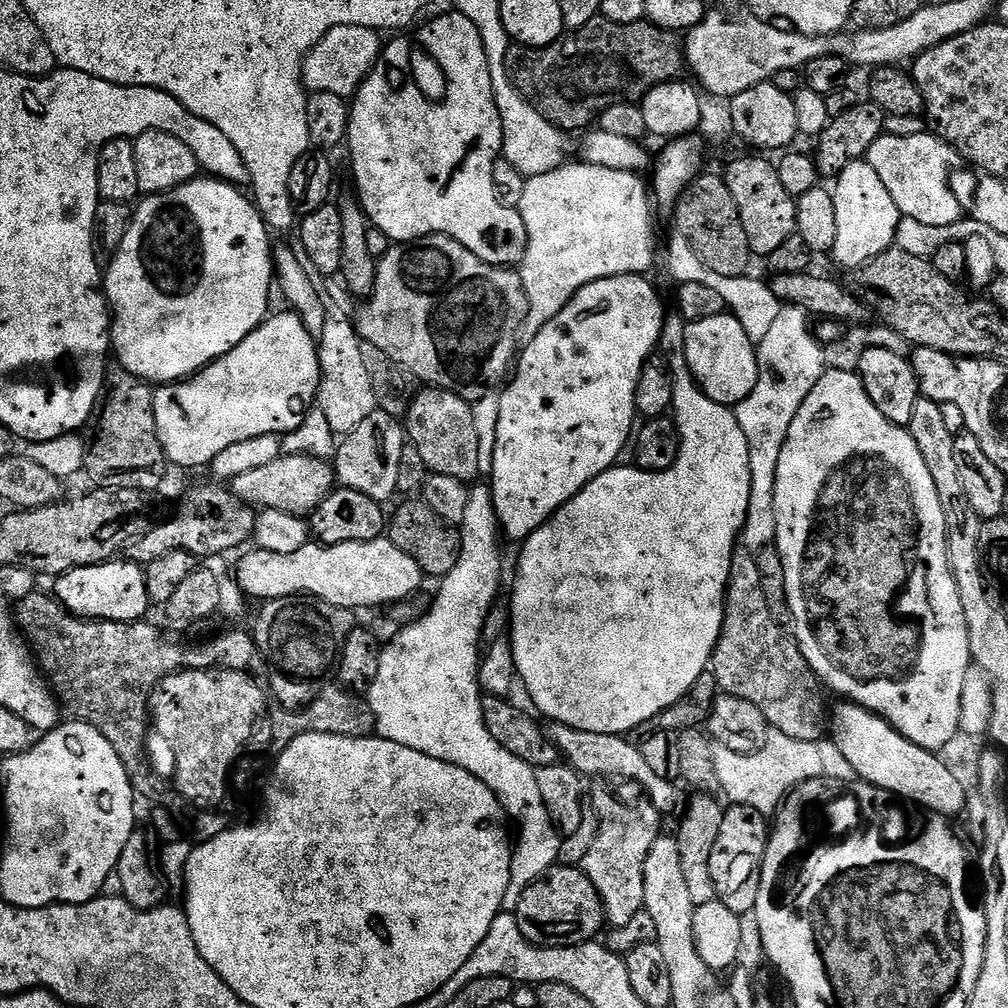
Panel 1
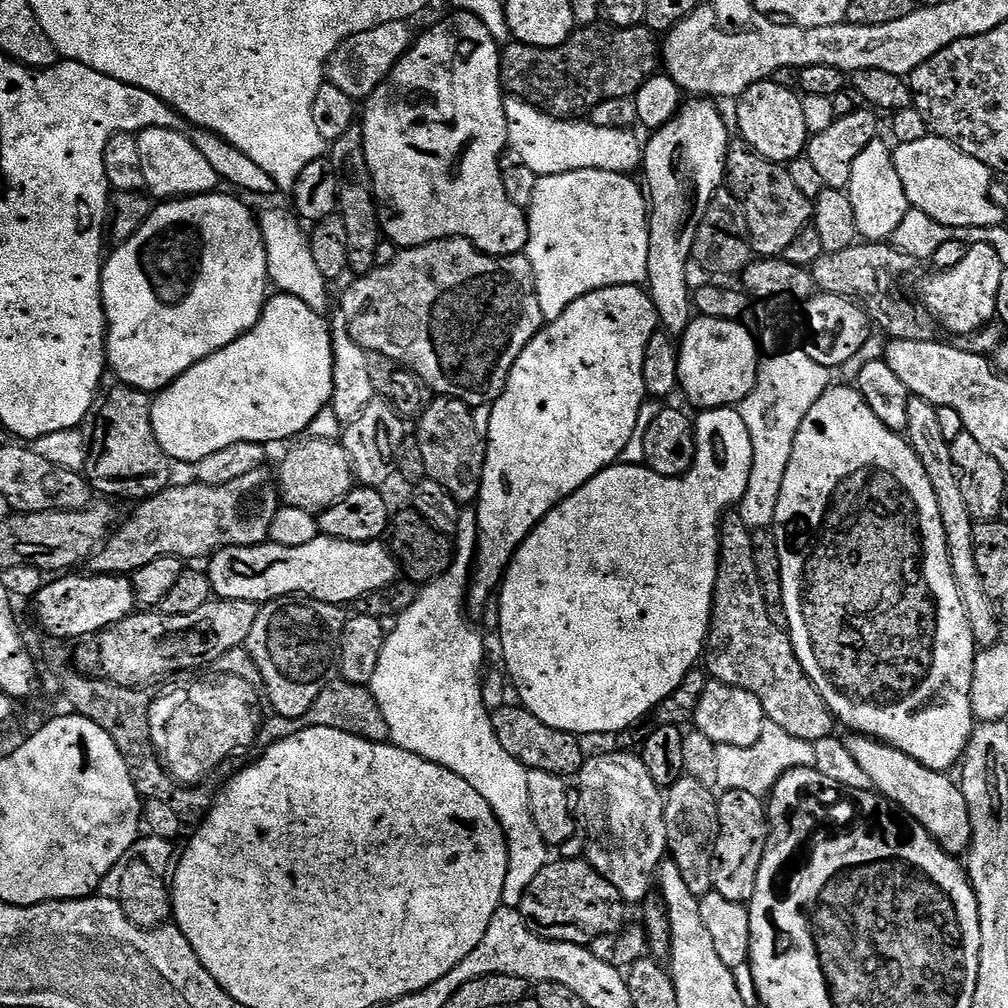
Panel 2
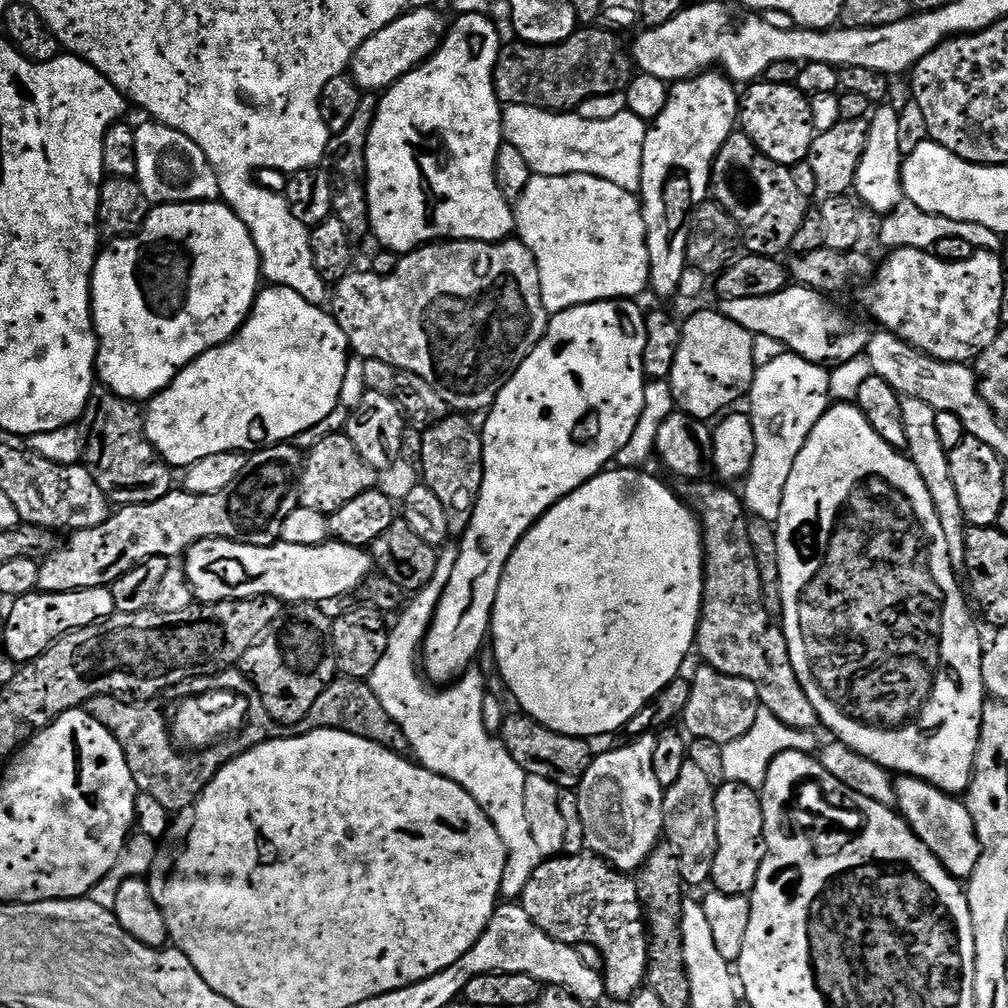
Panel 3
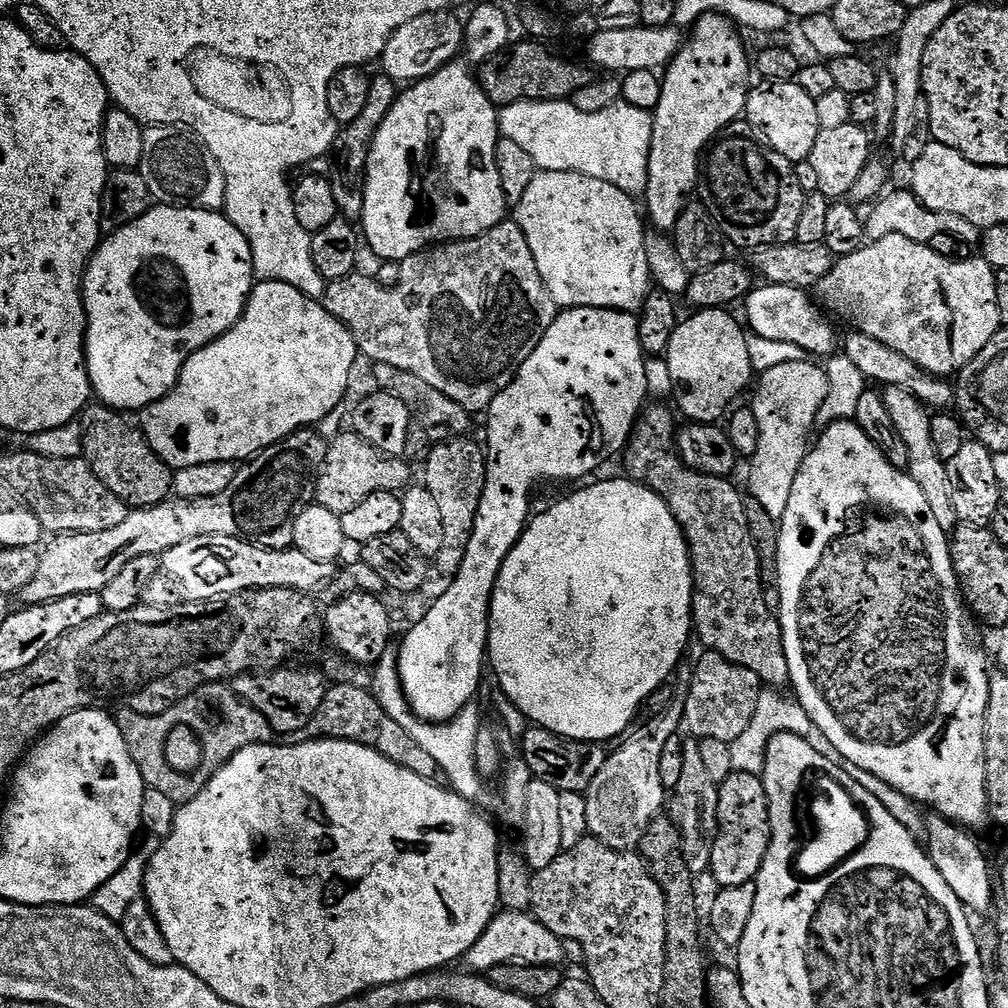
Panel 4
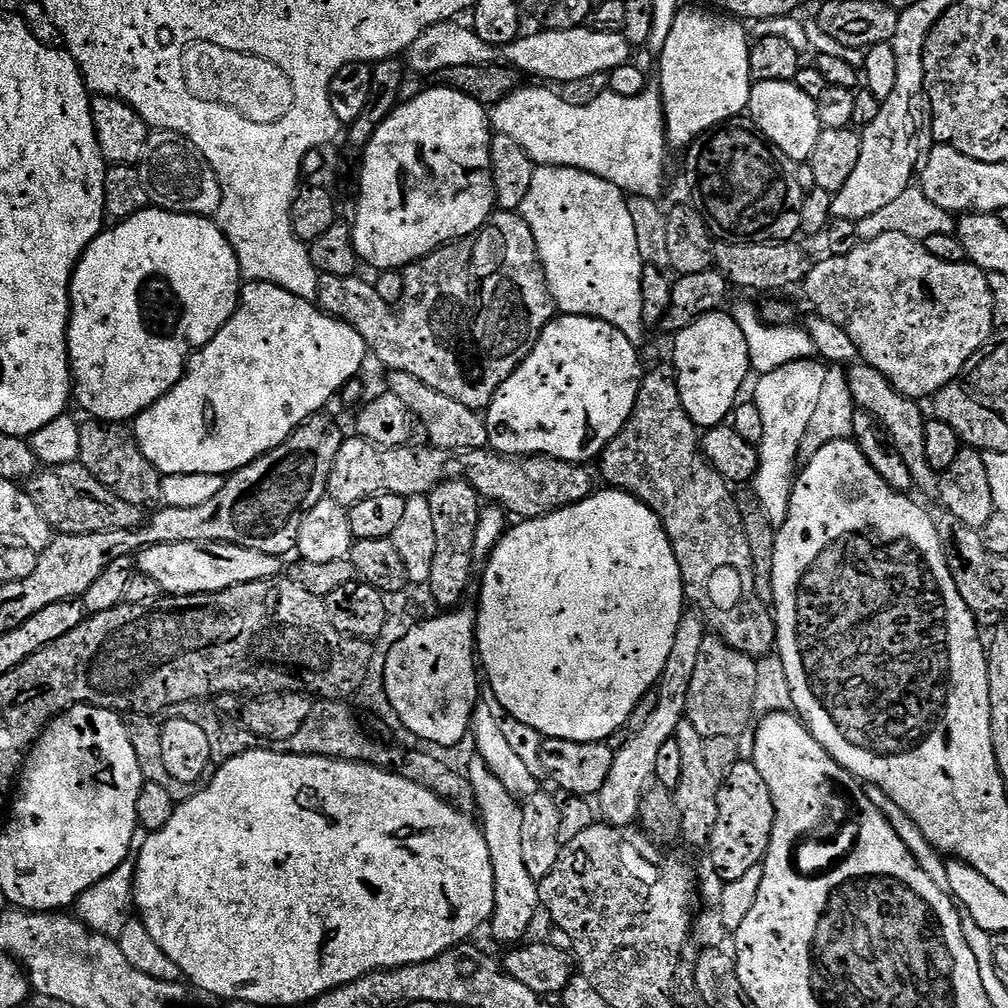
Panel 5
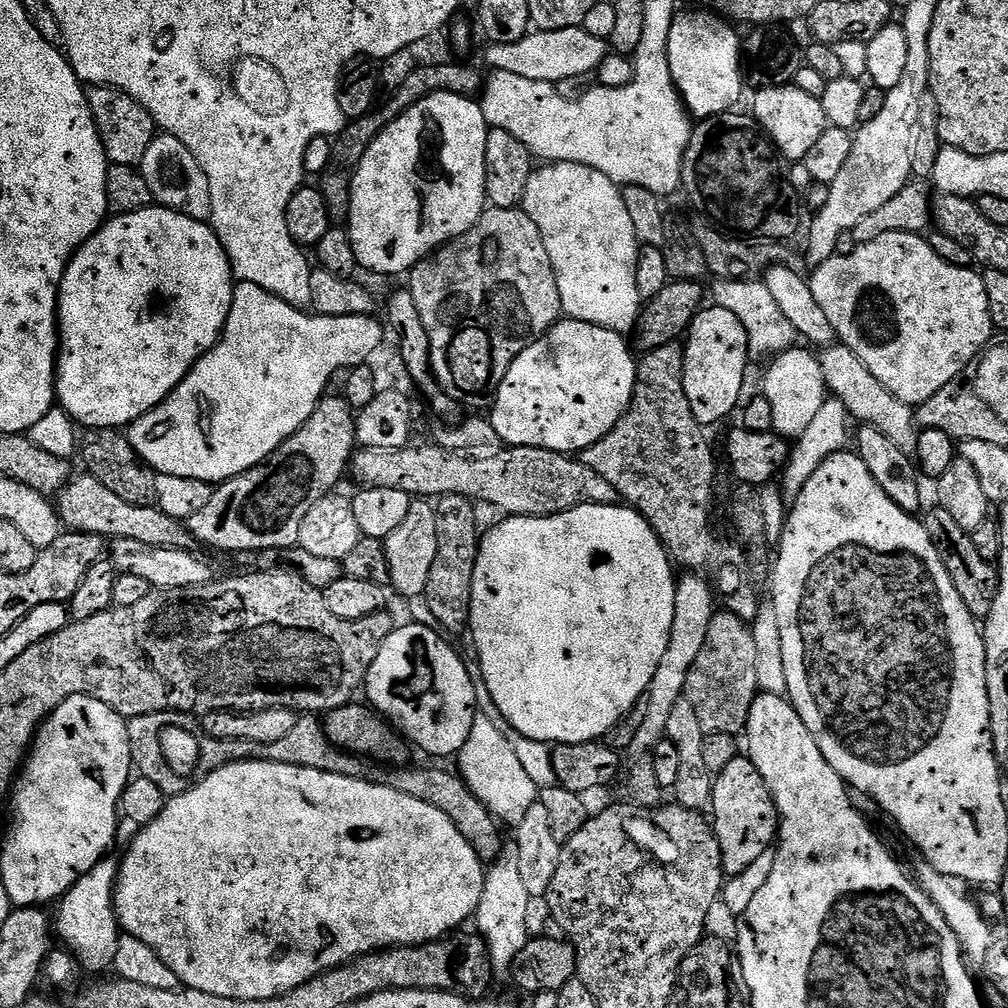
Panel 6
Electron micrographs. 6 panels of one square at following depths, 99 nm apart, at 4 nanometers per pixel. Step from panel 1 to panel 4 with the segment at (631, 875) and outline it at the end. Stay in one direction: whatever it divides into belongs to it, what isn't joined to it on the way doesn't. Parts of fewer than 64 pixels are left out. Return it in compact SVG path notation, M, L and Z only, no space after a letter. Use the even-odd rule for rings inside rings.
M677 698L672 701L666 714L647 721L646 726L640 726L644 728L637 727L626 742L626 746L622 746L622 750L609 755L602 770L598 770L598 778L594 778L594 782L590 782L587 792L583 793L586 804L586 822L591 839L602 842L615 852L626 852L639 845L650 822L661 815L663 808L660 807L663 804L665 807L666 789L662 786L662 778L658 775L658 762L662 758L662 750L666 747L666 742L670 742L670 738L681 731L683 719L684 701Z

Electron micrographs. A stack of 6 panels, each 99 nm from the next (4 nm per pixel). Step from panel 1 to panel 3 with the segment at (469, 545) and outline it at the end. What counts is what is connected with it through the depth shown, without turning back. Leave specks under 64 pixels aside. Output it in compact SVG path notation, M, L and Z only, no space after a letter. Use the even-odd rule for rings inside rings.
M448 546L439 553L434 570L434 578L420 591L411 597L411 600L403 607L403 610L395 617L396 625L393 623L388 630L388 641L386 642L386 654L378 666L374 666L374 674L366 682L378 694L378 702L386 709L386 714L398 722L402 734L406 738L411 755L426 770L438 774L442 778L450 778L450 782L458 782L478 806L494 822L494 830L498 830L498 838L502 838L502 846L506 846L506 870L502 870L501 897L508 902L519 901L521 894L526 890L526 882L534 878L534 870L542 862L538 854L538 848L534 846L534 837L530 835L530 822L526 819L526 778L528 773L514 762L510 750L506 750L503 740L487 732L482 720L482 702L486 693L486 678L495 677L498 674L497 658L494 648L490 642L486 642L480 648L477 656L477 670L469 670L459 680L447 686L433 686L426 679L421 665L418 663L418 653L424 647L424 639L432 625L432 619L436 613L438 602L446 590L446 584L450 582L450 574L454 574L454 562L458 562L459 547Z

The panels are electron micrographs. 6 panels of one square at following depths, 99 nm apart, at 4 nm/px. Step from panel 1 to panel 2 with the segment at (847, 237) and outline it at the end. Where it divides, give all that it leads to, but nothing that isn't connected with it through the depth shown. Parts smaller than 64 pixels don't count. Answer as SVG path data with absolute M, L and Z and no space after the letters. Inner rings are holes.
M877 138L858 154L854 162L854 170L850 170L850 182L846 189L850 198L850 206L854 206L854 222L857 233L868 242L884 242L898 230L898 222L910 210L906 194L902 190L902 180L898 178L898 170L892 162L893 149L887 148Z

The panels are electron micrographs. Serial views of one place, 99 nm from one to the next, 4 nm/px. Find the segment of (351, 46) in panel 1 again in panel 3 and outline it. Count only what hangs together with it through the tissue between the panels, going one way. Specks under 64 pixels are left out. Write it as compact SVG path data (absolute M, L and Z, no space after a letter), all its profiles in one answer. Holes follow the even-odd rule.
M416 8L412 20L403 16L388 23L382 30L366 40L355 52L350 65L350 75L364 92L384 92L394 82L419 68L440 48L448 32L449 21L436 8ZM420 28L422 28L422 55L420 56Z

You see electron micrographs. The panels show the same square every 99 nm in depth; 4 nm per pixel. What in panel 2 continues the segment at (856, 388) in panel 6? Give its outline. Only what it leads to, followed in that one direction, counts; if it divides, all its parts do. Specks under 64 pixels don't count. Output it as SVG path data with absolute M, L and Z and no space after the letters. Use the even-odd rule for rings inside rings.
M909 395L906 414L908 415L908 430L906 439L911 444L914 454L922 462L922 470L926 470L926 478L930 478L930 486L934 486L934 498L938 498L938 510L942 514L942 526L946 530L948 543L948 562L954 578L958 582L958 590L962 598L962 606L966 610L966 618L970 622L970 630L974 634L980 648L991 648L1001 643L1002 631L998 623L996 609L984 592L984 583L978 574L978 566L974 562L974 538L972 537L973 518L970 510L966 510L966 502L962 498L960 477L952 461L950 443L942 436L941 424L938 422L936 405L922 398Z

